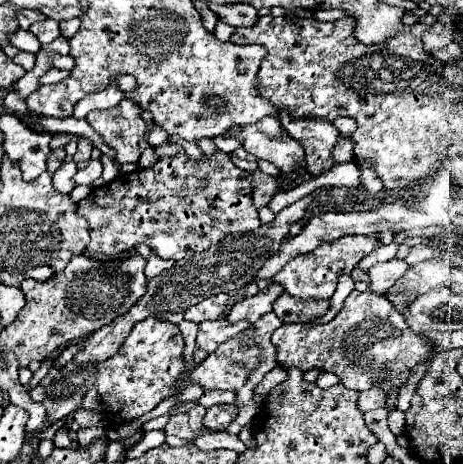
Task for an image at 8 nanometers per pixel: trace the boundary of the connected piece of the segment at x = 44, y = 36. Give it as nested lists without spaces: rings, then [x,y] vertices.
[[[45,18],[45,20],[41,20],[41,22],[35,22],[29,30],[31,30],[33,34],[37,34],[37,38],[39,38],[41,44],[49,44],[49,42],[53,42],[55,38],[59,38],[59,26],[57,26],[55,20],[49,20],[49,18]]]

